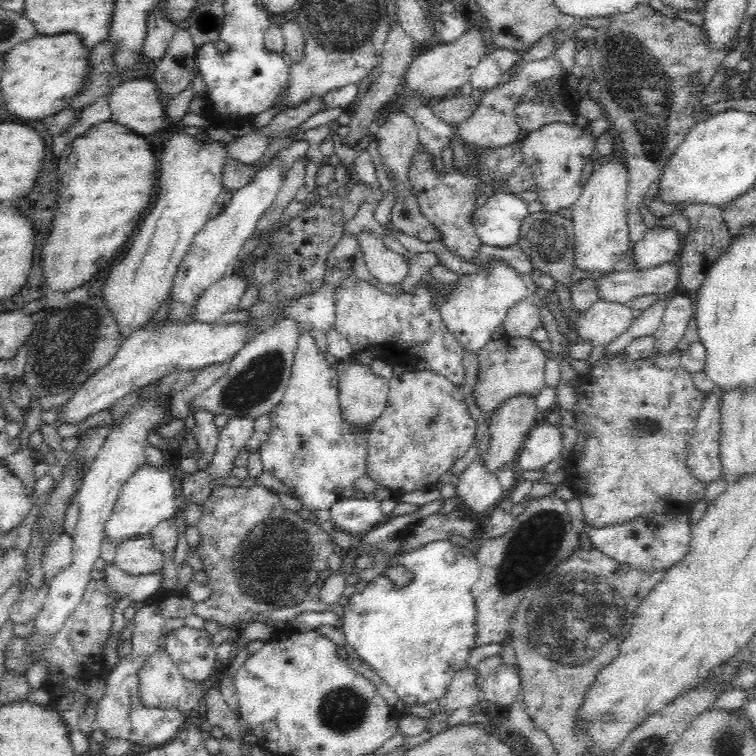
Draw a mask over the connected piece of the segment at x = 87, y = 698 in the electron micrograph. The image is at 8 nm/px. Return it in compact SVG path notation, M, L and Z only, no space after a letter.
M92 579L82 600L62 622L56 632L45 637L39 632L26 636L12 636L5 648L5 670L25 676L36 666L46 664L46 679L42 688L50 695L50 706L63 718L72 730L88 737L96 728L96 708L104 694L108 671L104 659L104 644L111 635L112 610L118 596L107 583L107 579Z

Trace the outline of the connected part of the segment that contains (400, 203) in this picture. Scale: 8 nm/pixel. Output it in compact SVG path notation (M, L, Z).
M400 112L390 114L379 131L375 135L368 134L366 138L362 138L356 149L366 149L369 152L383 197L389 189L392 190L390 194L396 194L394 205L390 208L389 224L404 234L416 236L418 240L432 242L435 227L428 221L428 218L424 217L424 213L419 207L419 193L415 191L414 180L411 180L411 168L417 153L418 142L418 129L413 119Z

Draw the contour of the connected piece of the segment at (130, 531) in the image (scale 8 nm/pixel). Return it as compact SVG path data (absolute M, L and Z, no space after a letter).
M149 465L140 467L135 476L124 484L114 502L112 512L104 522L102 538L106 538L118 548L121 544L148 535L158 524L174 517L177 508L174 499L175 489L169 469L164 470Z

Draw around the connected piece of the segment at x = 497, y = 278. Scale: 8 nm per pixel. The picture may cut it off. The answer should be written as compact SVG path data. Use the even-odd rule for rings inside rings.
M490 264L489 271L474 275L460 276L461 288L447 303L444 303L442 315L448 330L460 341L466 350L474 353L491 338L490 335L503 324L508 306L516 300L530 298L537 285L532 281L531 273L518 273L504 264Z

